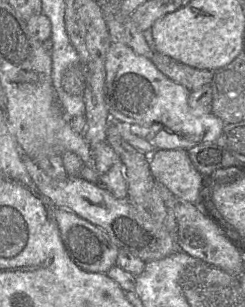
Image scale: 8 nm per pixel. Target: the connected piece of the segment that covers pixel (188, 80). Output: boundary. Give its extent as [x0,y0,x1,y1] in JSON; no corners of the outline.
[151,51,215,92]

